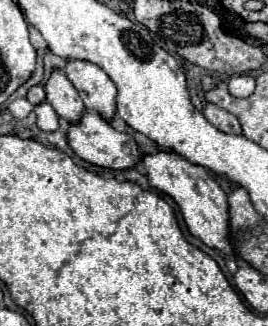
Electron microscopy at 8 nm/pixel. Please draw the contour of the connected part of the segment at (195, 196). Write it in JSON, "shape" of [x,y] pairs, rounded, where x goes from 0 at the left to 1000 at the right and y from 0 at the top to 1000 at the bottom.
{"shape":[[[575,466],[575,472],[537,472],[530,485],[545,540],[567,577],[590,589],[612,589],[649,607],[649,620],[672,632],[679,663],[694,675],[694,693],[709,699],[716,724],[746,730],[769,755],[813,761],[843,779],[866,779],[866,755],[851,736],[851,632],[843,632],[843,589],[813,571],[799,540],[739,503],[701,497],[657,466]]]}

